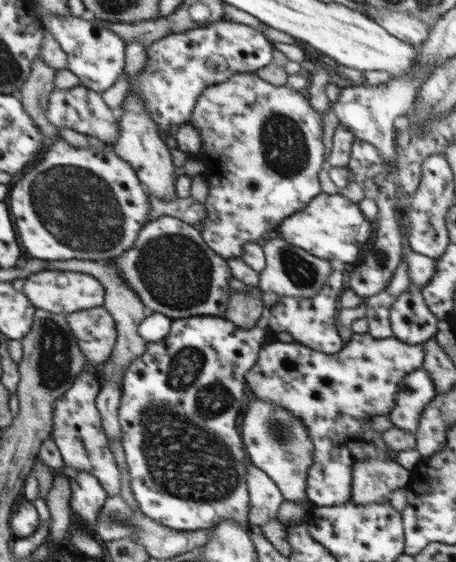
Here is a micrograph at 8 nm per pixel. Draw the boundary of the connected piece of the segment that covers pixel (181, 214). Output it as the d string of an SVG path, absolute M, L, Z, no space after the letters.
M147 192L149 196L149 213L147 213L146 222L157 220L160 216L173 216L179 218L186 224L198 226L207 217L207 208L205 202L199 202L192 197L173 199L161 199Z

